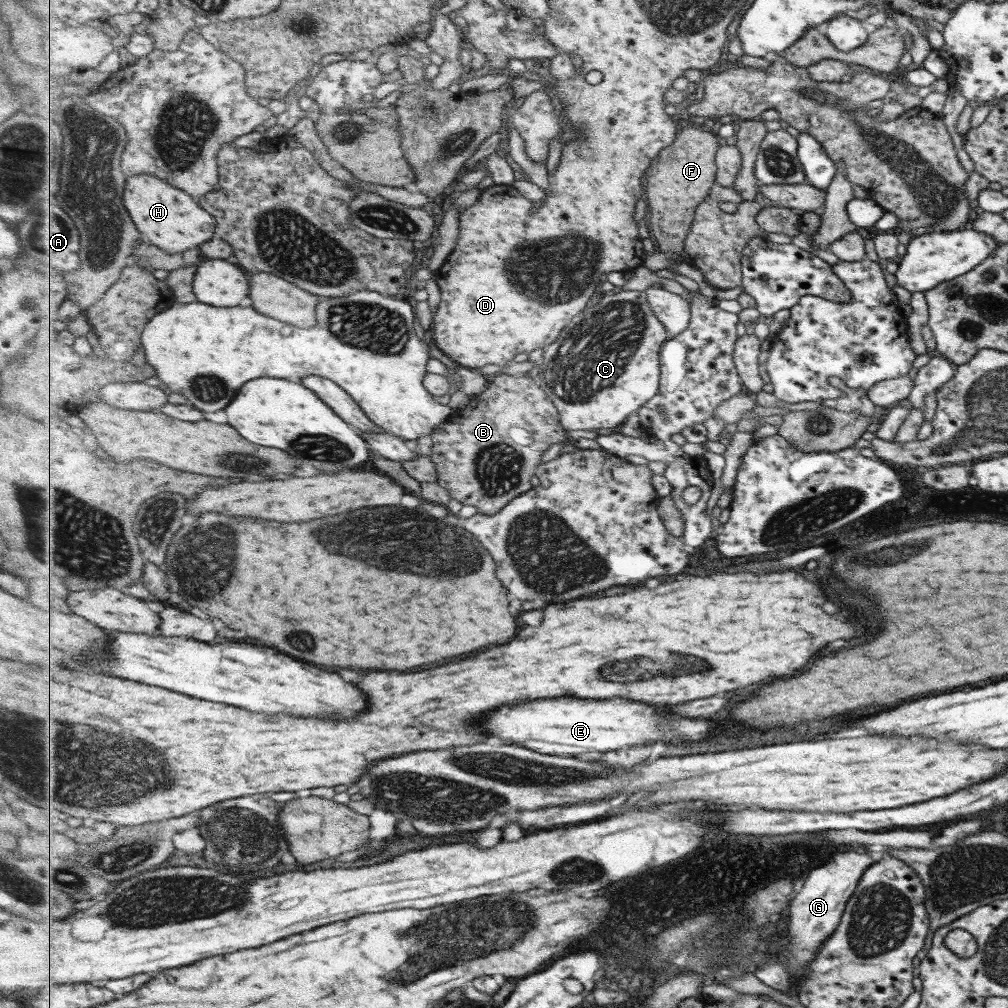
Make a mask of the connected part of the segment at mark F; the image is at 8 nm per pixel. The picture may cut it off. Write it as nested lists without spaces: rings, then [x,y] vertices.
[[[682,124],[678,140],[669,145],[659,158],[651,164],[649,186],[647,186],[648,209],[650,210],[650,230],[659,250],[667,254],[667,260],[677,260],[685,255],[686,238],[698,209],[704,201],[709,200],[711,186],[718,176],[716,157],[720,149],[717,134]]]

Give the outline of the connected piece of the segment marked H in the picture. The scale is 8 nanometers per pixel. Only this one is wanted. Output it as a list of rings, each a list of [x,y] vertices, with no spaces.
[[[153,174],[128,177],[124,206],[145,240],[169,253],[200,248],[216,235],[214,215],[200,206],[191,194]]]

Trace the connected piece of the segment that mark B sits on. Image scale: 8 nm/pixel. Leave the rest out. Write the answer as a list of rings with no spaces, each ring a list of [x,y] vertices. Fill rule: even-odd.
[[[496,374],[489,389],[472,399],[467,408],[458,410],[431,434],[433,444],[429,458],[437,465],[438,482],[449,489],[452,498],[463,505],[475,506],[481,514],[493,515],[501,512],[518,495],[533,488],[531,478],[543,464],[543,452],[553,444],[568,444],[570,440],[567,439],[567,430],[562,428],[561,414],[542,383],[526,374]]]

